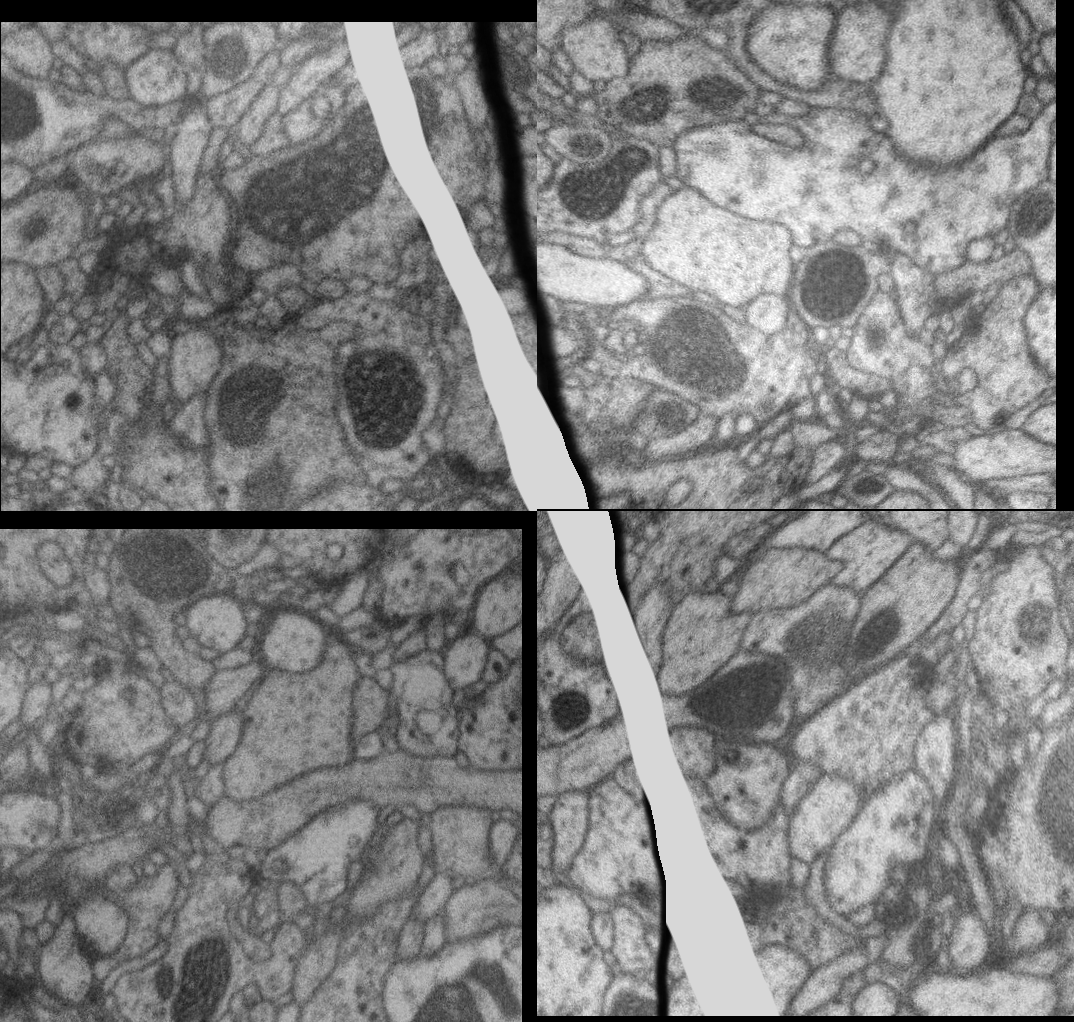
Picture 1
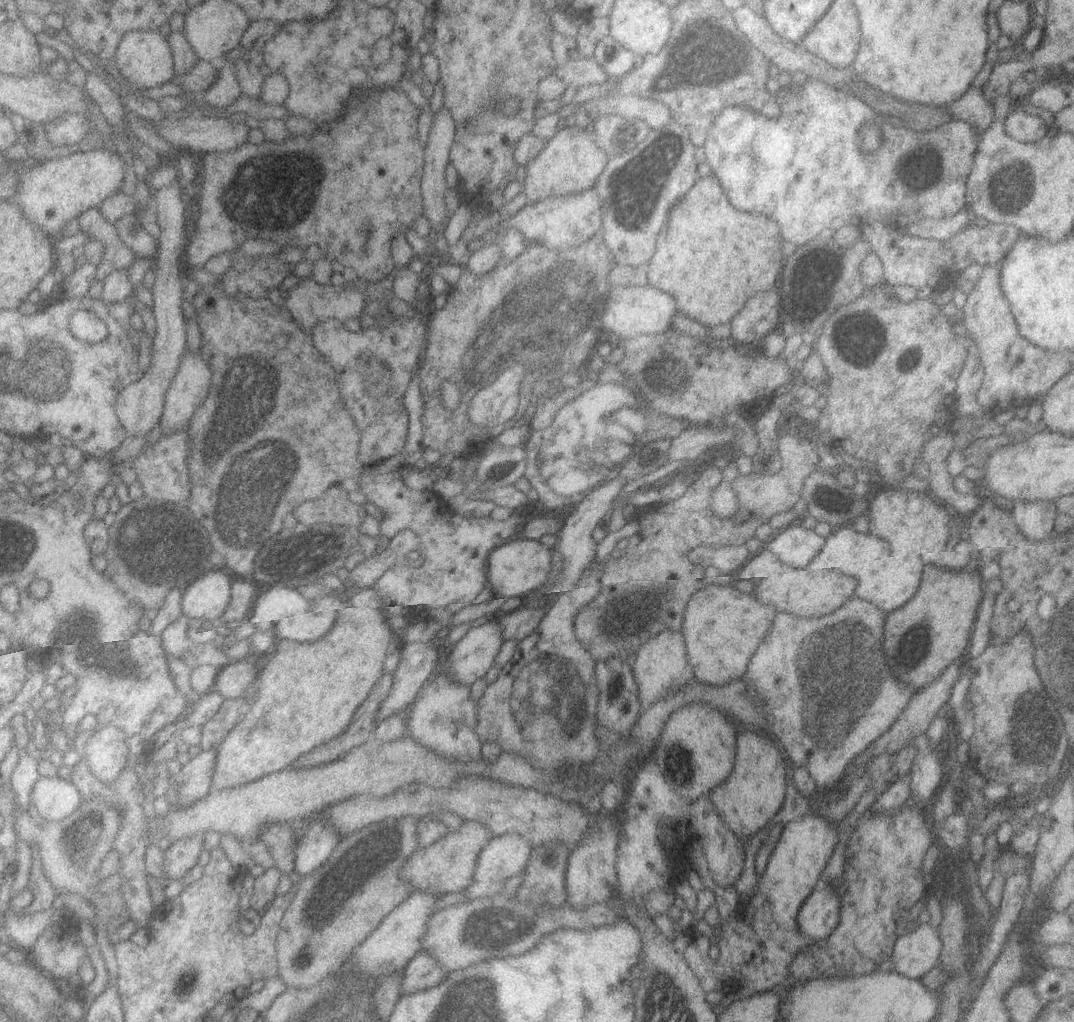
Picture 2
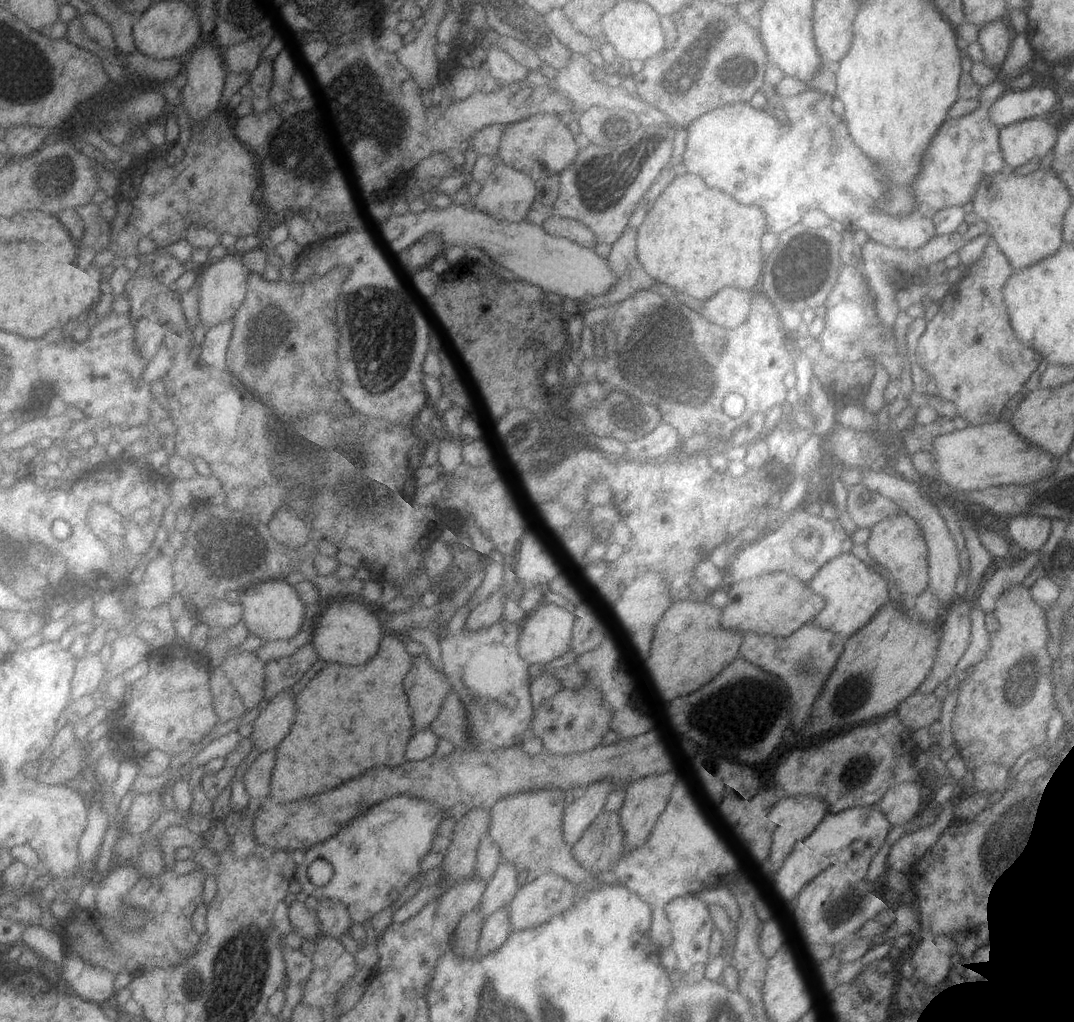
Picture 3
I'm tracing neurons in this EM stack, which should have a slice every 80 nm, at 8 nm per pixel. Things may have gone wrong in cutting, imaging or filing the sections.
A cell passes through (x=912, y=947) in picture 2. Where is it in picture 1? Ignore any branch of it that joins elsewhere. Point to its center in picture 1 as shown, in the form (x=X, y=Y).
(x=968, y=947)

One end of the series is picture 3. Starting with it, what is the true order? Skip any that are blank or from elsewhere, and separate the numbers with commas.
3, 1, 2

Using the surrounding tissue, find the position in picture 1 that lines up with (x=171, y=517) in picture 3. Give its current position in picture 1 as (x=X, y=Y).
(x=104, y=540)

